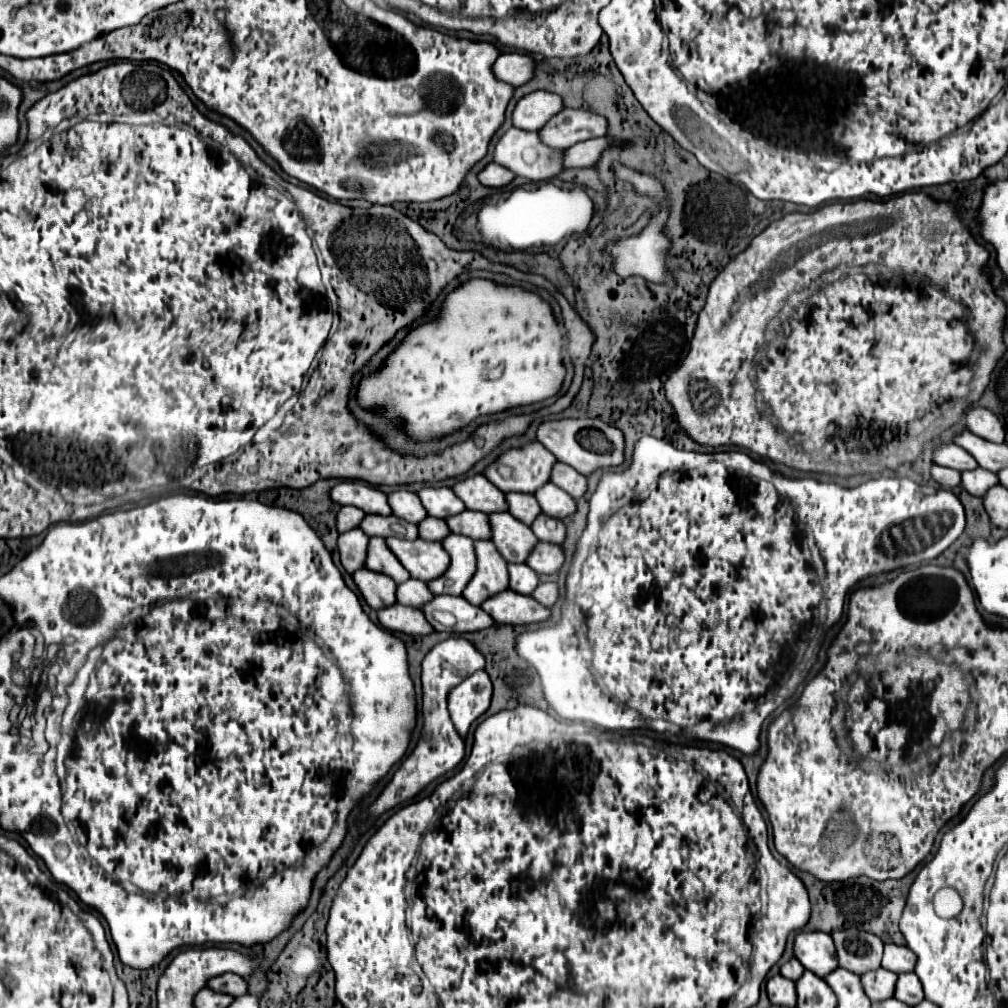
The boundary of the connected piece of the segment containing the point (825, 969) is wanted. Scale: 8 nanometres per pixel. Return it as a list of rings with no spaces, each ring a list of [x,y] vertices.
[[[821,931],[799,933],[795,937],[795,957],[807,971],[813,971],[817,977],[825,977],[829,971],[839,967],[833,939]]]

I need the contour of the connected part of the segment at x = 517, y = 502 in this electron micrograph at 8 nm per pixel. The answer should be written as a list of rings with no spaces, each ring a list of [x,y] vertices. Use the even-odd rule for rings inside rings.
[[[509,493],[505,495],[509,503],[509,513],[523,521],[525,525],[531,525],[535,517],[541,513],[541,507],[537,505],[535,495],[521,495],[521,493]]]

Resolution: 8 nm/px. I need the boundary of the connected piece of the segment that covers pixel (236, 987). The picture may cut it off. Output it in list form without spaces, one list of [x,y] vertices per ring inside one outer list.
[[[225,973],[225,975],[219,975],[219,977],[213,977],[209,981],[209,985],[213,991],[221,991],[221,993],[227,993],[227,995],[233,995],[233,997],[241,997],[247,993],[247,981],[239,975],[233,975],[233,973]]]

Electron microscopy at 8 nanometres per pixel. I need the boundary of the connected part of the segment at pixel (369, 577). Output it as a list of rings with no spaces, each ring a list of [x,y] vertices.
[[[359,569],[357,573],[353,573],[353,579],[369,607],[381,609],[397,603],[397,583],[391,577],[383,573],[373,573],[369,569]]]

